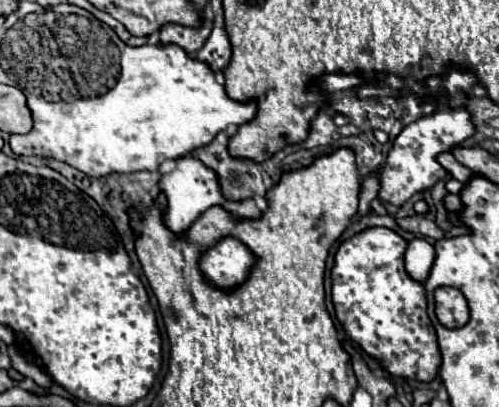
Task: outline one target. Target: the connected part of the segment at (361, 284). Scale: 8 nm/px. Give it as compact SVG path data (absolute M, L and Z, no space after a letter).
M370 227L366 231L356 233L346 239L338 251L332 267L332 301L336 307L336 317L344 325L346 333L372 357L380 359L382 365L394 377L416 379L416 381L432 381L440 369L442 357L438 349L436 331L426 313L426 291L424 285L414 281L404 269L404 251L406 241L384 227Z

